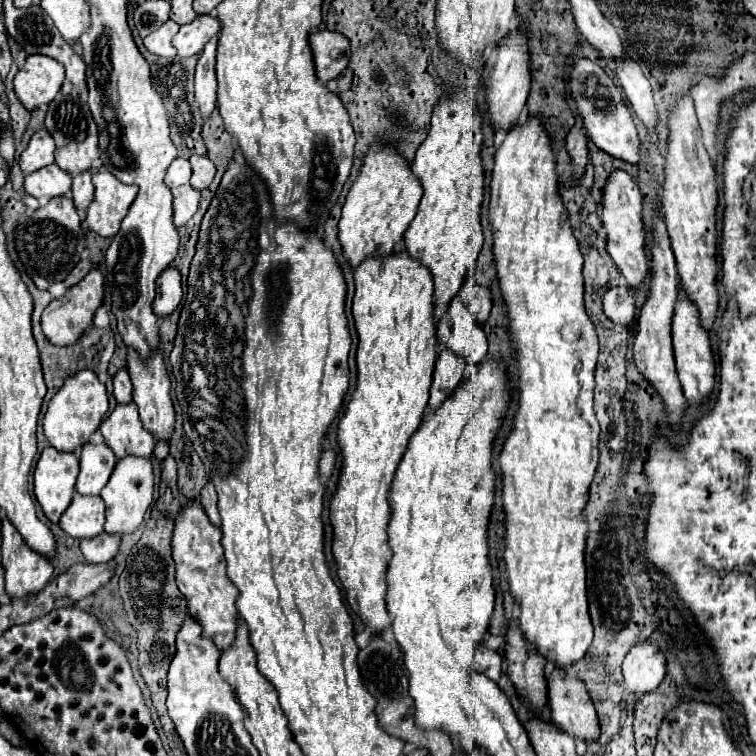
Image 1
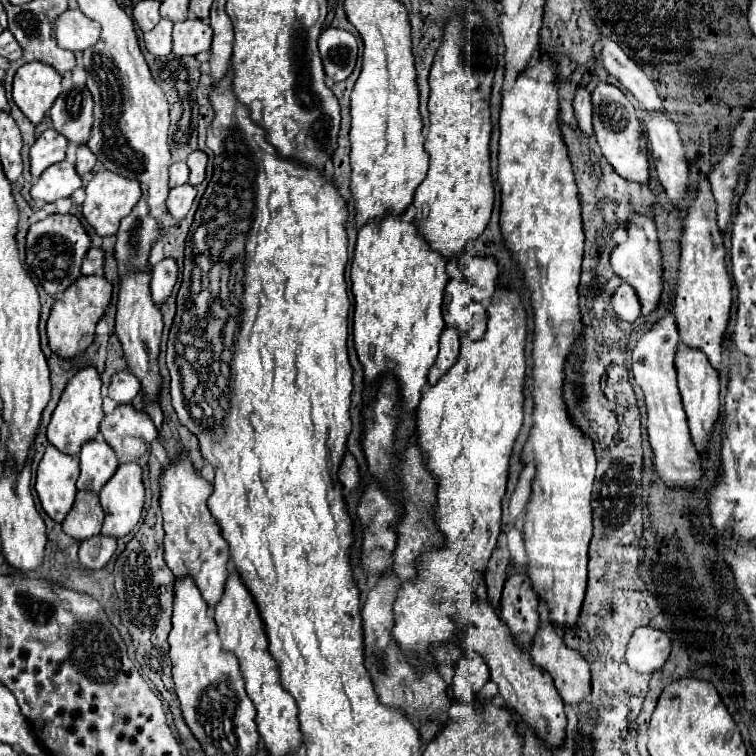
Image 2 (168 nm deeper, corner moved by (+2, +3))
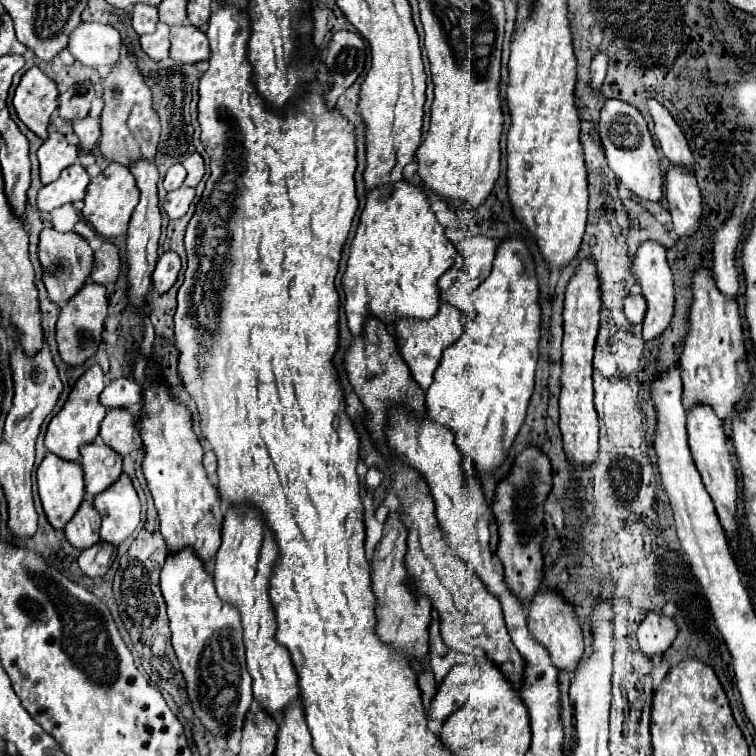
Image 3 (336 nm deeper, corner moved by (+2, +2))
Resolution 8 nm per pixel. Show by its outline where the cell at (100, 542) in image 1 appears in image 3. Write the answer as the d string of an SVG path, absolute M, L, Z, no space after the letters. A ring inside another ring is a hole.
M98 542L92 548L82 550L82 554L78 556L78 566L86 576L96 578L104 576L110 570L114 558L116 558L116 546L108 542Z

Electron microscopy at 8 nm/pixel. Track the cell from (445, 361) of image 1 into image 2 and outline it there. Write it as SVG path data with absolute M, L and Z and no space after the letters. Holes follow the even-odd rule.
M446 327L440 335L440 353L428 371L430 385L436 385L436 381L444 373L448 373L448 369L458 361L458 353L460 353L460 333L458 333L458 329Z

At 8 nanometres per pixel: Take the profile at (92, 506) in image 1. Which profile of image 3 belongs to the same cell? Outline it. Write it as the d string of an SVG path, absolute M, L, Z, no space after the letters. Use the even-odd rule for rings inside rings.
M84 500L72 520L66 524L64 534L68 542L80 550L100 542L100 514L92 506L92 500Z

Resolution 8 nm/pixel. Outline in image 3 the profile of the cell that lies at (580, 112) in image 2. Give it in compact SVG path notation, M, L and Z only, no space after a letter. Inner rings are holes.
M598 52L590 64L590 90L592 92L598 92L602 82L604 82L604 76L606 76L606 64L608 64L608 58L604 52Z

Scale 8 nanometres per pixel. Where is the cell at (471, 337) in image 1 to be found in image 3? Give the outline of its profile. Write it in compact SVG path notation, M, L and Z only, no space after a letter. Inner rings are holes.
M450 268L446 274L440 276L438 286L440 286L440 298L444 302L458 308L468 322L472 322L476 318L472 298L470 298L472 284L470 284L470 278L468 278L468 274L464 270Z

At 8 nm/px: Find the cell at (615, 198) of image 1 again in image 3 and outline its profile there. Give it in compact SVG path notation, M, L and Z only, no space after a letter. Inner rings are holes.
M646 240L642 246L638 246L634 258L632 258L632 274L636 276L636 282L642 288L642 296L646 298L646 316L644 316L644 340L652 340L660 336L666 326L670 324L672 312L674 312L674 286L672 286L672 272L666 260L666 248L660 242Z

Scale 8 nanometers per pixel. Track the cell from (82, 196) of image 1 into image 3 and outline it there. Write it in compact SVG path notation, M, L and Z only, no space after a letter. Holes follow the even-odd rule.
M84 118L74 122L74 134L78 138L78 146L82 152L92 152L100 138L100 122L98 118Z

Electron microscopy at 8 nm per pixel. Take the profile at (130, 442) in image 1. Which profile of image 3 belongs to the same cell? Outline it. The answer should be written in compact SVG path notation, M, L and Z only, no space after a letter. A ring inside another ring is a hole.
M110 408L100 426L100 436L106 446L122 456L142 448L138 414L130 412L128 408Z

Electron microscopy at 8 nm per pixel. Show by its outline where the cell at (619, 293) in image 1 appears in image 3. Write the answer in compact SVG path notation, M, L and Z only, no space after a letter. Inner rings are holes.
M628 294L624 298L624 314L630 324L642 324L646 312L646 300L642 294Z

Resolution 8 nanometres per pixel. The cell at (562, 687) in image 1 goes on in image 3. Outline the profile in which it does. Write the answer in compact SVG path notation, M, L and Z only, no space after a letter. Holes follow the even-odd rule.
M538 592L534 596L534 600L530 604L530 612L528 612L528 630L530 630L532 638L548 650L552 664L564 672L574 672L586 654L582 628L572 612L574 612L572 606L568 606L560 596L550 594L550 592Z

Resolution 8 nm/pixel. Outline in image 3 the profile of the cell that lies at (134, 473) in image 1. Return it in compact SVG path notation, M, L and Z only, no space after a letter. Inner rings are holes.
M126 472L92 502L102 516L100 538L104 542L118 546L140 524L140 498Z

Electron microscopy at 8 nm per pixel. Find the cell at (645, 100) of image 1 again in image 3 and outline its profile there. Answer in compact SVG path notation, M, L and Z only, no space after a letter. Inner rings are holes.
M668 162L664 182L674 232L682 238L690 236L698 228L698 220L702 216L702 196L696 184L696 176L686 166L674 166Z

